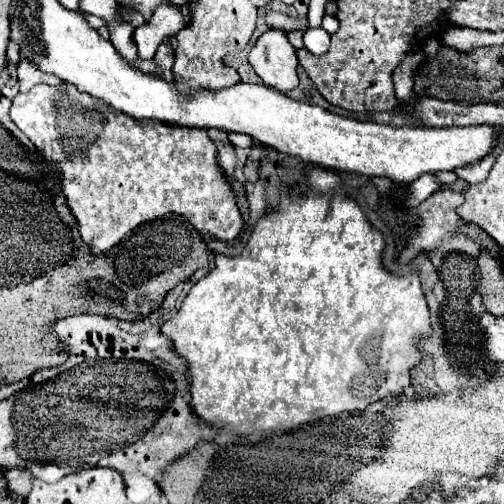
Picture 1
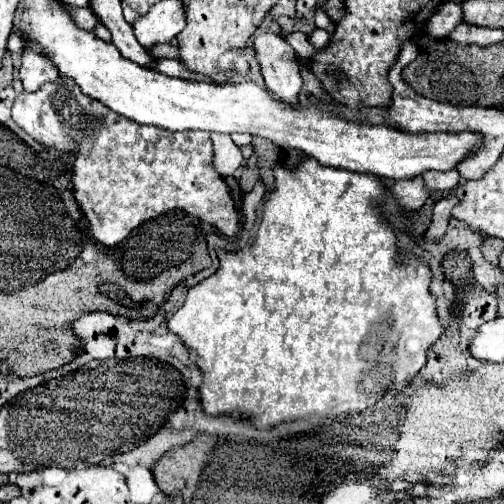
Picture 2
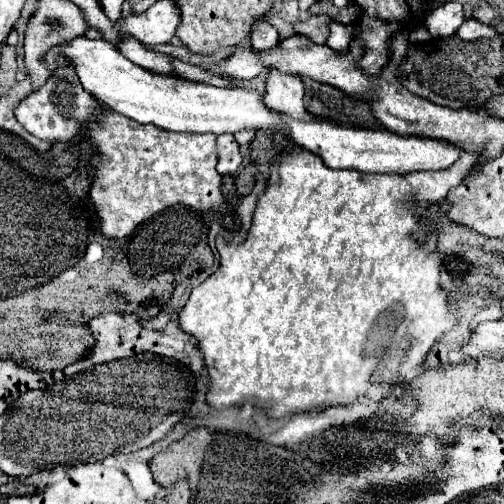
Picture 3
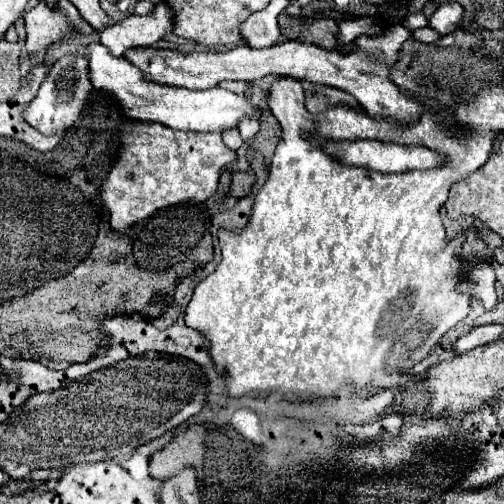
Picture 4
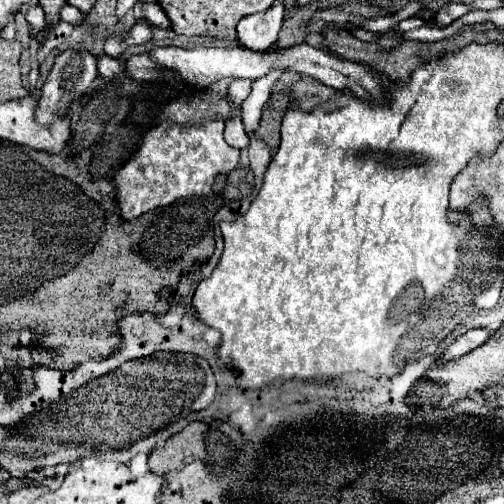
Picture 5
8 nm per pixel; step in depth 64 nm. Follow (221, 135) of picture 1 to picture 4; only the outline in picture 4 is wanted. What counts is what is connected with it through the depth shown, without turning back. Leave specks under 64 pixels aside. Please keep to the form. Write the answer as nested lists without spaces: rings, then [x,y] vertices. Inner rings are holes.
[[[234,128],[234,130],[224,132],[224,134],[222,134],[222,140],[224,140],[226,148],[230,148],[230,150],[234,150],[234,152],[242,146],[242,138],[240,138],[240,134],[238,134],[238,130],[236,130],[236,128]]]

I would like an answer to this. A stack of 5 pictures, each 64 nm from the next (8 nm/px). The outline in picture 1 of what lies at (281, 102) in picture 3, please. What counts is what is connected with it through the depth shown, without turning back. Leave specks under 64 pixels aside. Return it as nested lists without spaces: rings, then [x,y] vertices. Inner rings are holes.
[[[270,28],[264,32],[248,52],[248,64],[266,86],[272,86],[280,92],[288,92],[298,86],[296,50],[288,42],[284,30]]]

